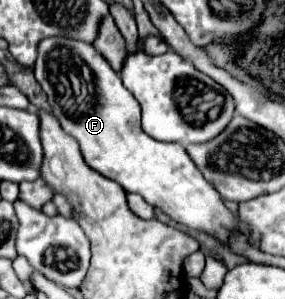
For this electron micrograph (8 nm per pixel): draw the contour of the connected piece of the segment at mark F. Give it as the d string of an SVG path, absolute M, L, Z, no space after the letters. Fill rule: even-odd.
M68 36L42 40L38 44L34 74L62 130L78 140L90 168L112 178L126 192L140 194L148 204L166 212L176 222L208 232L228 244L230 230L236 230L238 218L230 214L212 184L198 172L182 144L158 142L140 128L136 98L92 44L70 40Z

